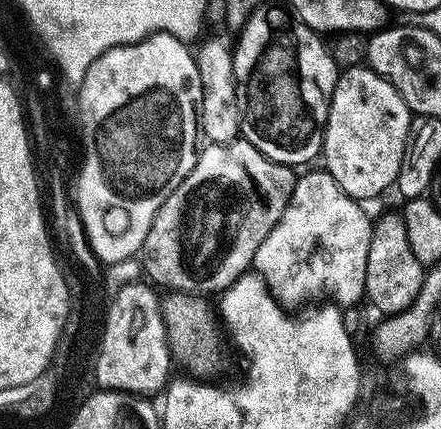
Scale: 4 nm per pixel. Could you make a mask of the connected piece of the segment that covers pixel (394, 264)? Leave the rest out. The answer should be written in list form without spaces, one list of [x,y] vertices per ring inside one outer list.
[[[389,211],[374,222],[370,249],[367,253],[366,300],[384,316],[395,315],[409,308],[425,280],[425,267],[415,257],[407,240],[407,229],[400,214]]]

